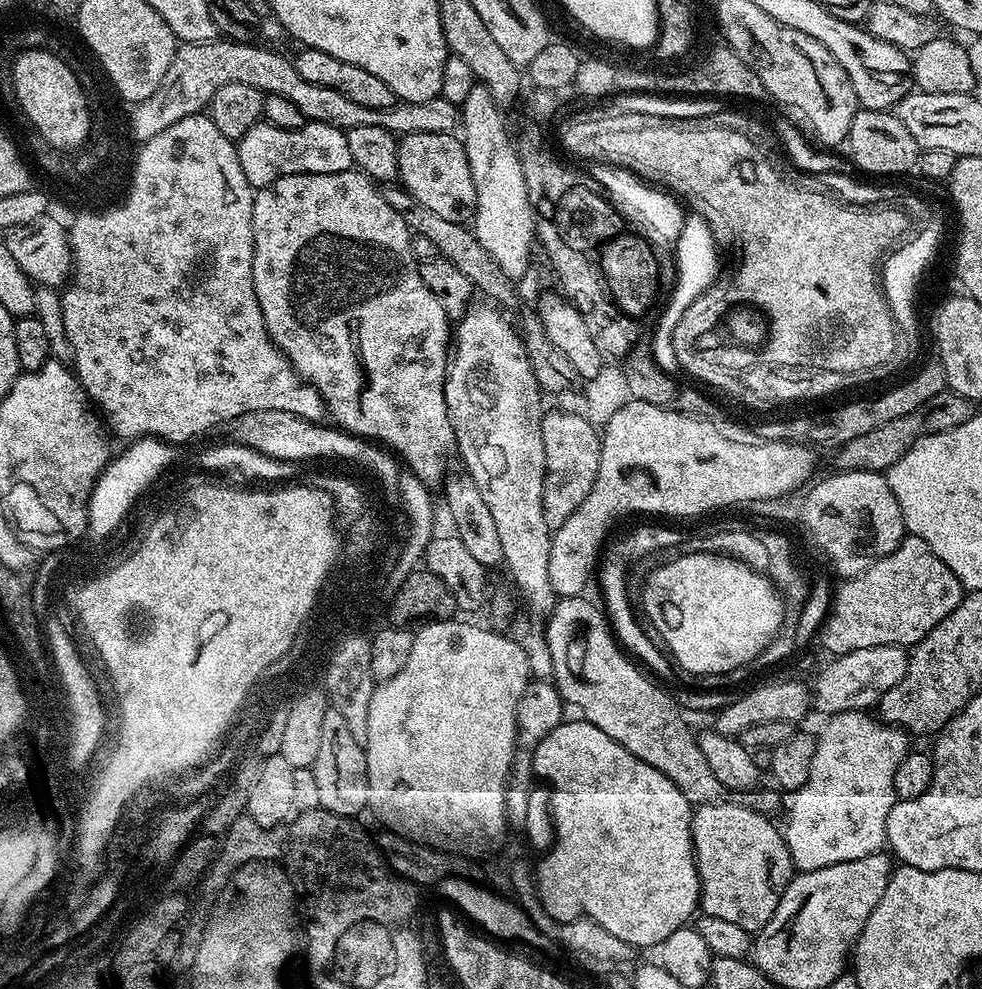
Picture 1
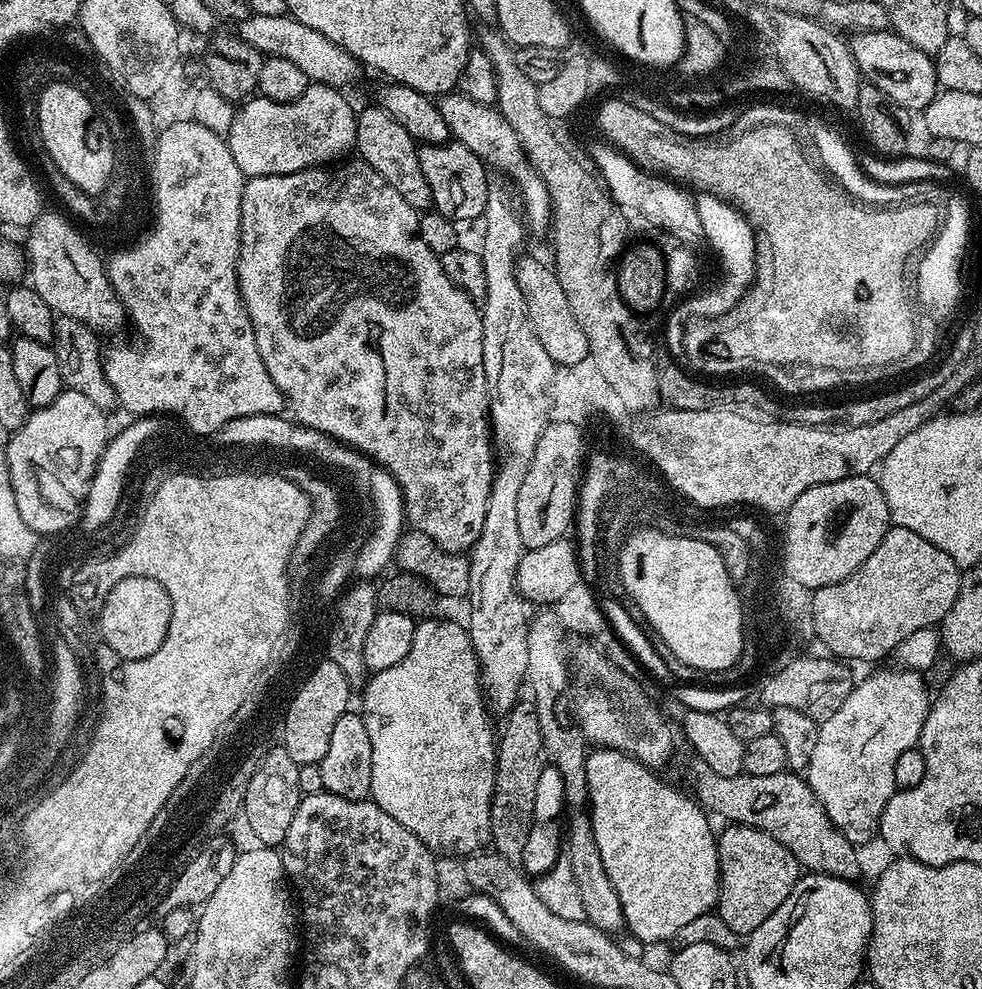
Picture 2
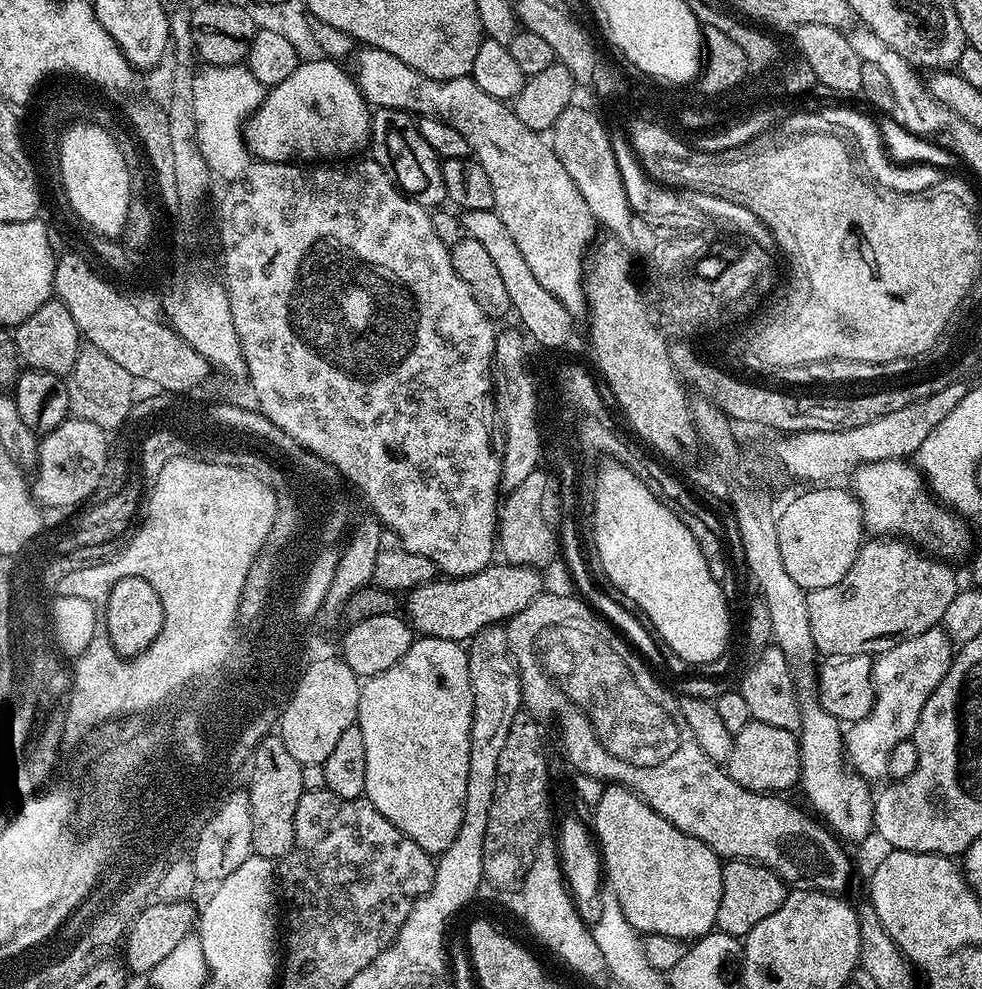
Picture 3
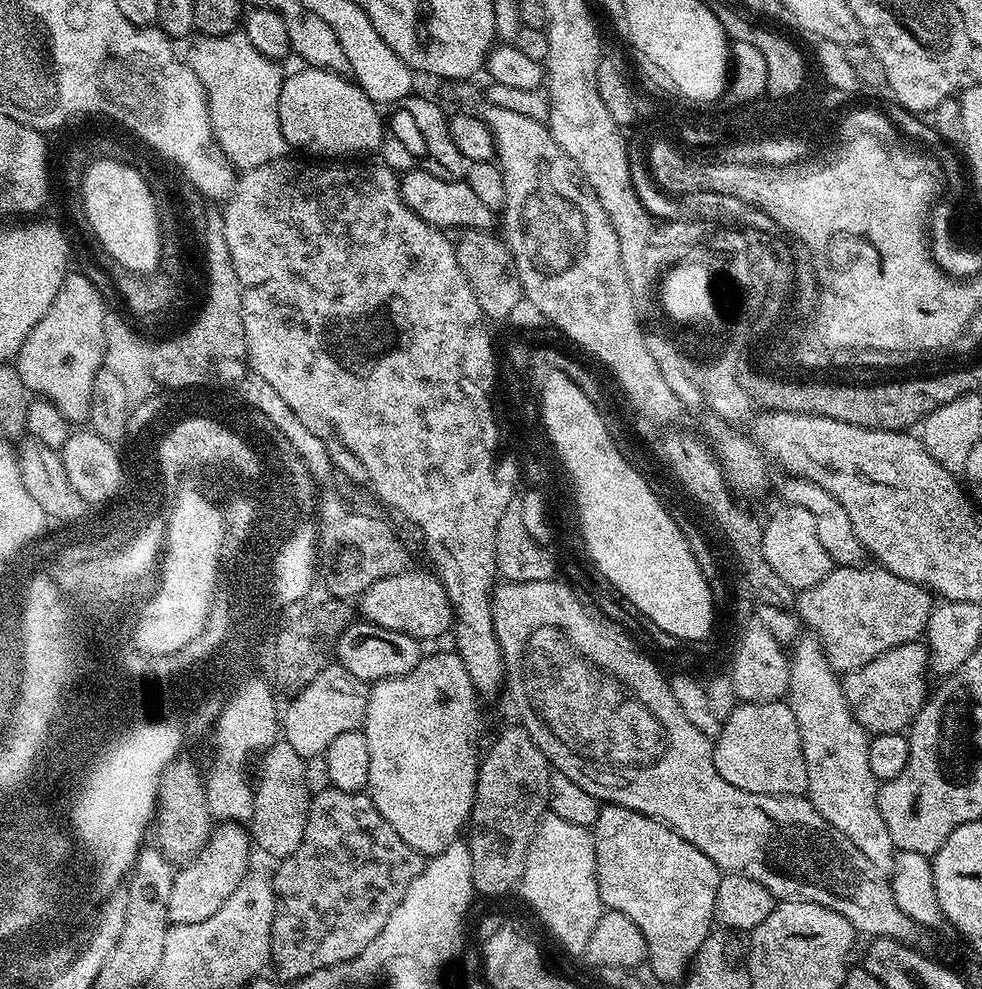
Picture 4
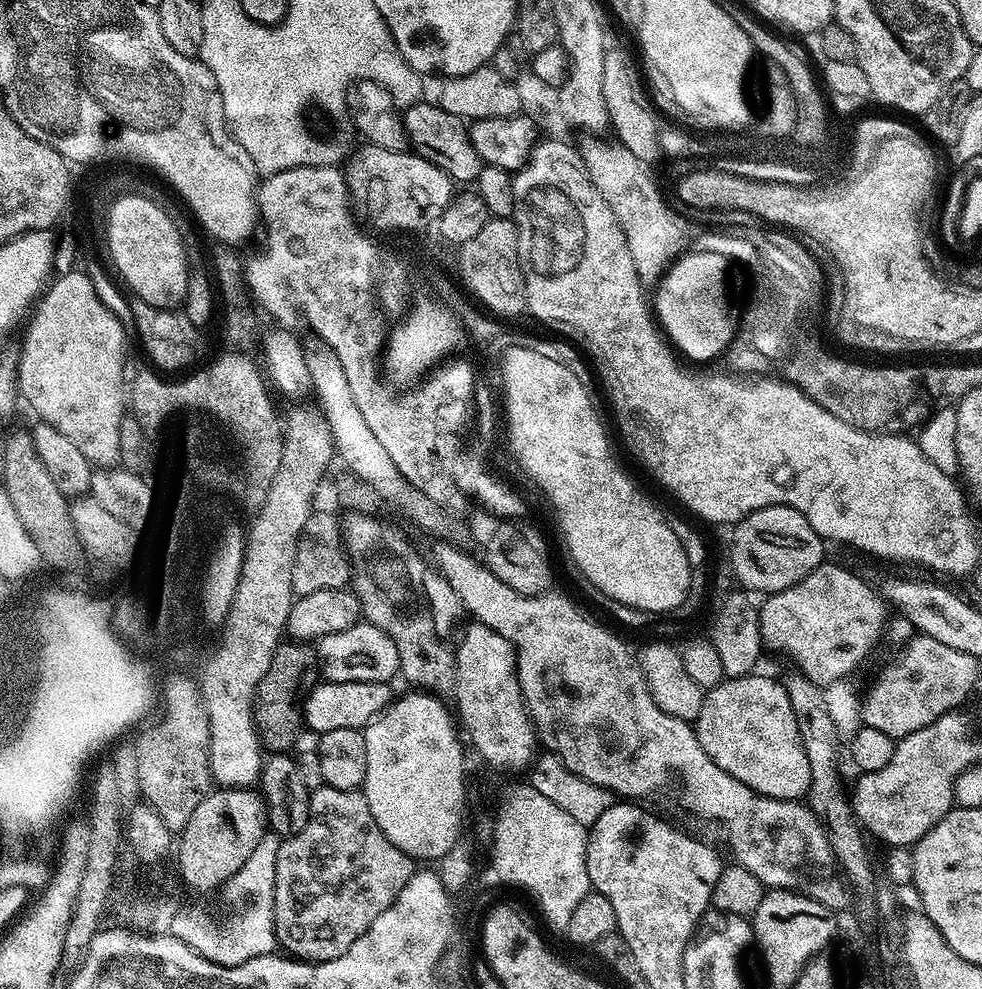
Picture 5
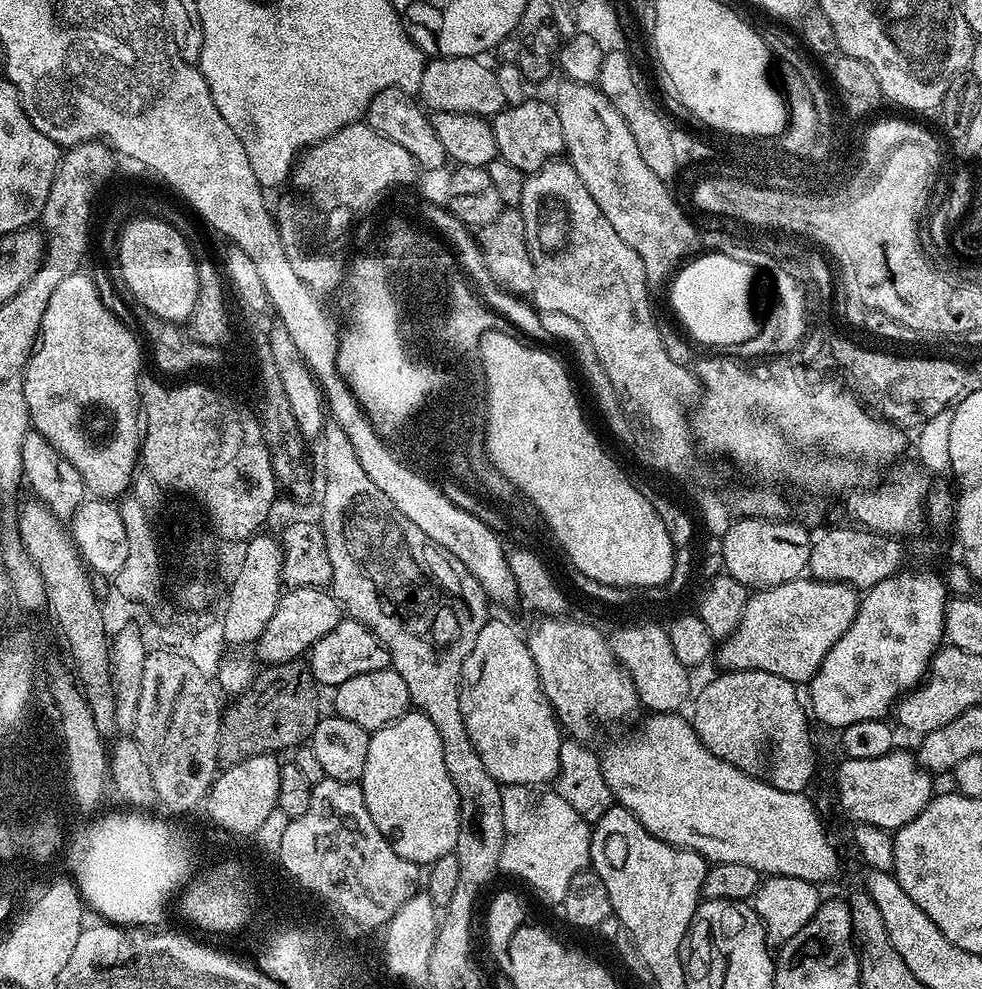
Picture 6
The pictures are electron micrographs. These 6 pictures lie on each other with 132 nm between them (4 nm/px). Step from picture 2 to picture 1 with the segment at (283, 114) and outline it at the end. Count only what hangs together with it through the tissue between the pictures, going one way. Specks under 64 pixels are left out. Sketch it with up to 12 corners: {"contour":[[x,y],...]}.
{"contour":[[254,124],[238,141],[256,190],[353,167],[345,130]]}

